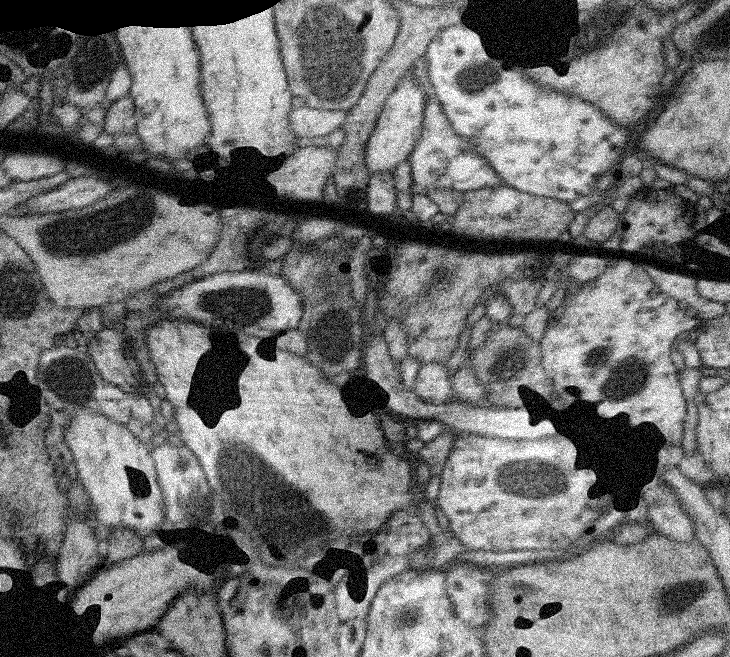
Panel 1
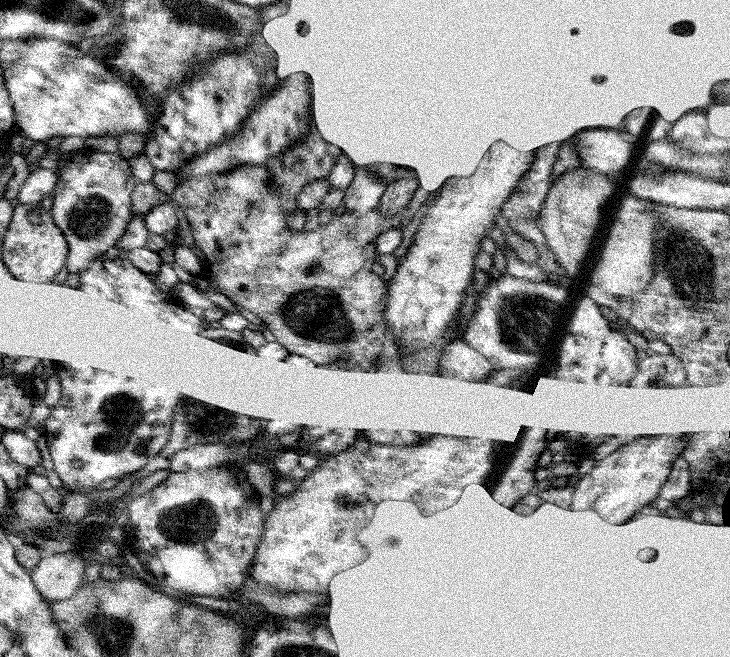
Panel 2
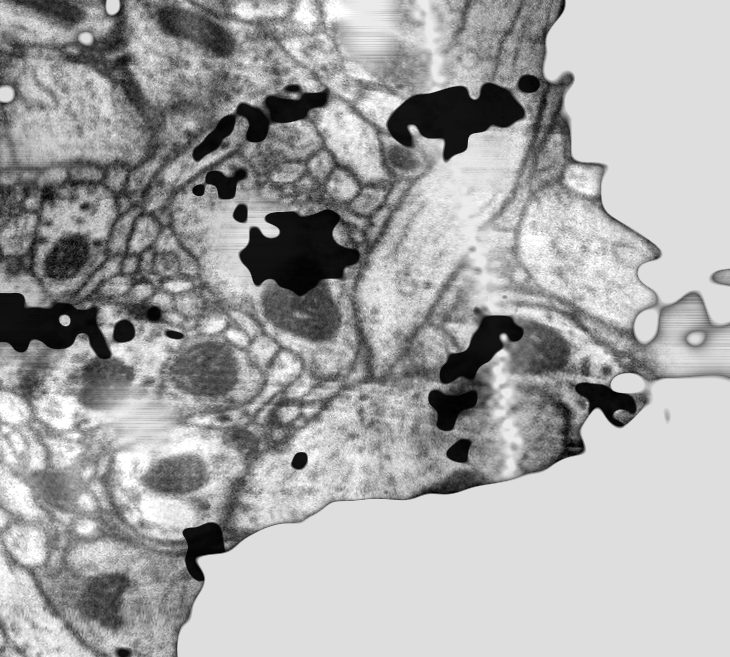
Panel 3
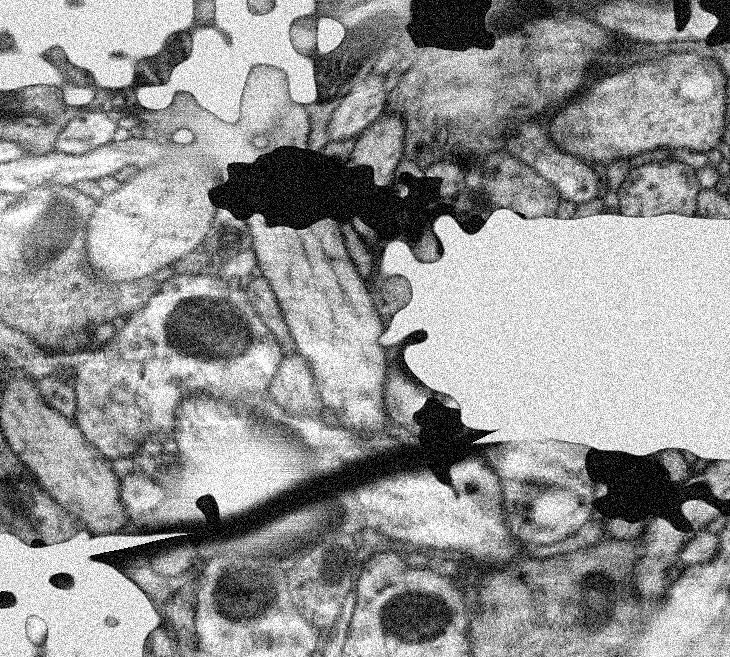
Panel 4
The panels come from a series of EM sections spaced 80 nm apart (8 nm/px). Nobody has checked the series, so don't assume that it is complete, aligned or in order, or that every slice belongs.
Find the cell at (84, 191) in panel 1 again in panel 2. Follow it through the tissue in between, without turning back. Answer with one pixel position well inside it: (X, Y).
(687, 191)

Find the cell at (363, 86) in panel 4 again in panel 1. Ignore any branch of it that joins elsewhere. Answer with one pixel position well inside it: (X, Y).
(299, 181)

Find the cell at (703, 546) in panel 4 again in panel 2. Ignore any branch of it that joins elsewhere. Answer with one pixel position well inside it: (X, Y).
(60, 576)

